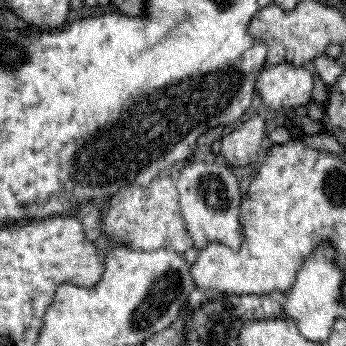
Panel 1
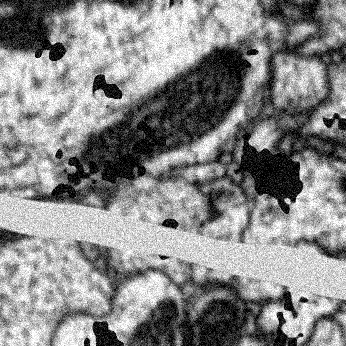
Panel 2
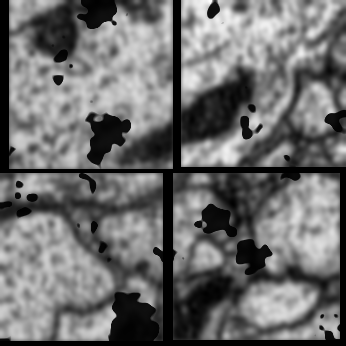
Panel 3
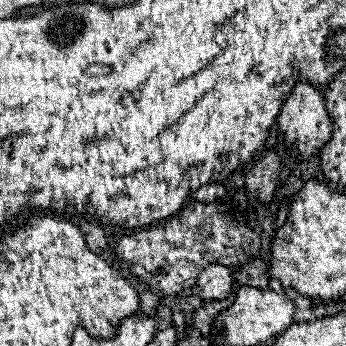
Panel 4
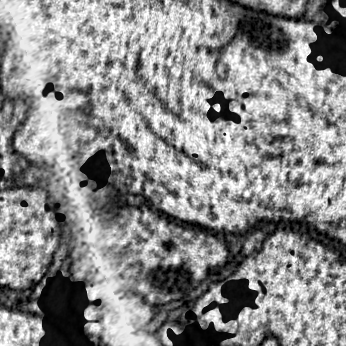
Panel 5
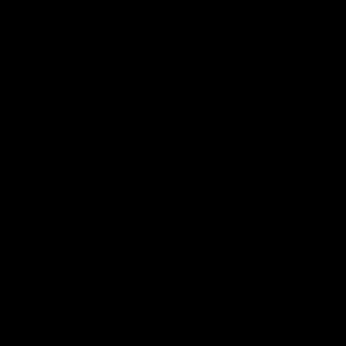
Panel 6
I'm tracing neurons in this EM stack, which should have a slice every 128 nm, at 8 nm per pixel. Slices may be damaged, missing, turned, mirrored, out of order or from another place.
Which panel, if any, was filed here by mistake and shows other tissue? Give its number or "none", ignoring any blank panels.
none

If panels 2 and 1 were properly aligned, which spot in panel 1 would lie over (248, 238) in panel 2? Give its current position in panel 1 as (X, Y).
(246, 253)

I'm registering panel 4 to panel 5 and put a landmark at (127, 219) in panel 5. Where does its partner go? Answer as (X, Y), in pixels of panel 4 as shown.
(216, 217)

